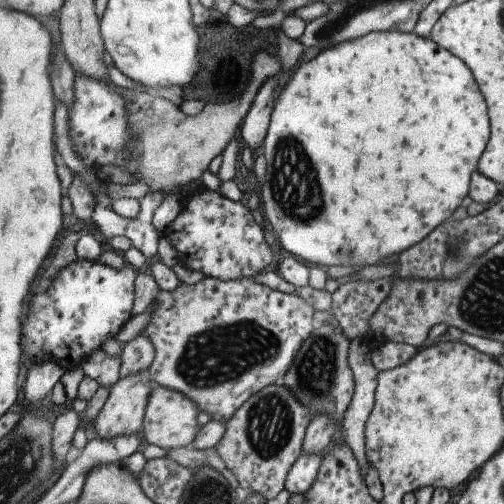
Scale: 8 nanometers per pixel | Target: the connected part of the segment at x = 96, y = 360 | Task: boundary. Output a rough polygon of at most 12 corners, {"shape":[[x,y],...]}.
{"shape":[[102,348],[82,367],[112,390],[122,378],[123,354]]}

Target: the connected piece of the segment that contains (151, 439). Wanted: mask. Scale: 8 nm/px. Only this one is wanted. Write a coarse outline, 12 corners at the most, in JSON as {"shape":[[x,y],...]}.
{"shape":[[156,385],[144,432],[166,450],[198,441],[200,405]]}

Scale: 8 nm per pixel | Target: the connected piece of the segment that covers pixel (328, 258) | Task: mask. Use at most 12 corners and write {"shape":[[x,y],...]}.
{"shape":[[416,32],[280,90],[263,212],[309,266],[374,266],[462,204],[491,134]]}

